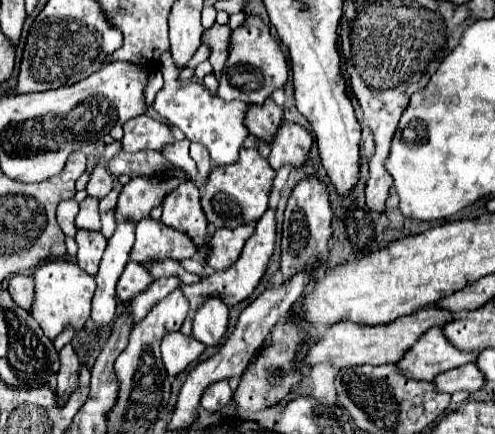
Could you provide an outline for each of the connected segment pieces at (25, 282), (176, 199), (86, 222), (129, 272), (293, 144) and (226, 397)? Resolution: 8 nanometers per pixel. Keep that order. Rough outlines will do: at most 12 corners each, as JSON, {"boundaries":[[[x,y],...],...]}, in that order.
{"boundaries":[[[13,275],[9,293],[25,311],[33,301],[33,279]],[[183,181],[165,197],[161,221],[207,255],[199,189]],[[87,197],[75,219],[77,229],[99,231],[99,199]],[[129,261],[117,281],[123,303],[145,291],[151,275]],[[283,123],[269,165],[303,165],[311,149],[305,127]],[[223,379],[205,389],[201,405],[215,413],[233,399]]]}

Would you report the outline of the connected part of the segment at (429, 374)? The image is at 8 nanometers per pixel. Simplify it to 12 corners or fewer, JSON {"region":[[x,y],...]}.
{"region":[[431,327],[395,363],[411,379],[437,373],[475,361]]}

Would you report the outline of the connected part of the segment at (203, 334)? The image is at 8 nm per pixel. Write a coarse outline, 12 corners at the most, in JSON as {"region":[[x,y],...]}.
{"region":[[209,297],[193,313],[193,335],[217,345],[227,331],[229,309]]}

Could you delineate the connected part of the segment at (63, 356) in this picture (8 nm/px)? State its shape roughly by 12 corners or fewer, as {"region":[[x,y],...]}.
{"region":[[73,345],[59,351],[57,393],[69,397],[77,389],[81,359]]}

